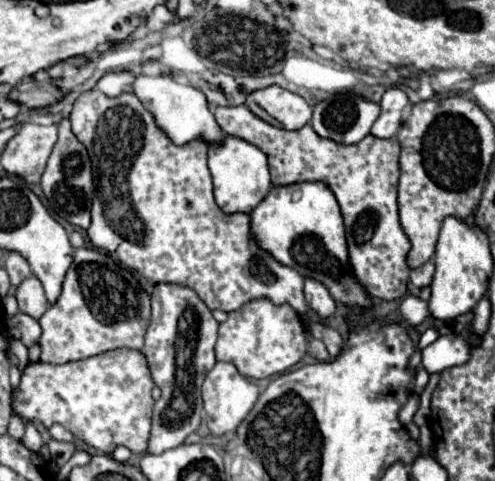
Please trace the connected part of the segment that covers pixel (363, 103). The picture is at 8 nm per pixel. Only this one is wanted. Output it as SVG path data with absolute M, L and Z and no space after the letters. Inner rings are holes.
M344 92L344 94L334 94L334 96L318 102L314 106L314 114L312 114L310 124L322 138L330 138L338 144L356 144L364 136L370 134L370 128L376 122L378 114L380 114L378 102L366 100L354 92Z

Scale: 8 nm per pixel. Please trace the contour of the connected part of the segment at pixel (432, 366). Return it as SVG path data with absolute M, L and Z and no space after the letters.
M446 334L422 350L422 366L428 374L460 366L470 358L470 342L466 334Z

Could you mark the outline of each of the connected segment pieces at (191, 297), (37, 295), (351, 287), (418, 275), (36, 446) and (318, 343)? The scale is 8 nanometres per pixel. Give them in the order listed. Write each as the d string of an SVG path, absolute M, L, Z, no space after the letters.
M156 284L152 290L152 322L146 332L146 344L144 344L144 356L148 360L152 380L162 390L160 402L154 404L154 416L152 416L152 432L150 432L150 444L148 452L162 454L170 448L180 446L188 434L196 432L202 420L202 396L200 388L204 382L206 372L216 364L216 346L218 338L218 320L212 316L212 310L200 300L192 288L184 288L182 284Z
M28 276L18 288L16 288L16 298L18 298L18 306L20 312L30 314L32 318L40 318L46 308L48 308L48 300L44 296L44 288L40 284L40 280L36 280L36 276Z
M296 182L290 186L272 186L268 196L252 210L252 232L258 240L258 244L268 250L278 262L292 266L302 276L320 280L328 286L334 300L346 304L346 306L358 306L358 308L370 308L370 300L366 290L354 280L352 270L348 266L348 250L346 250L346 236L344 236L344 224L340 206L336 202L334 192L324 182Z
M430 260L428 264L424 264L424 266L420 266L418 270L412 270L412 272L410 272L410 282L412 282L414 286L418 286L418 288L428 286L428 284L432 282L434 270L436 270L436 266L434 266L434 262Z
M28 422L28 424L26 424L26 434L24 434L24 438L22 438L22 444L24 444L28 450L32 450L32 452L38 452L38 450L42 448L42 440L40 440L40 434L38 434L34 422Z
M310 338L310 340L308 340L308 354L310 354L312 358L320 360L320 362L330 360L328 350L326 350L326 346L324 346L324 342L322 342L322 340L316 340L316 338Z

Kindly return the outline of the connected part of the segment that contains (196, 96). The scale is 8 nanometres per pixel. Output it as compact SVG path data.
M140 74L134 78L132 90L138 96L138 100L156 116L156 124L170 136L170 140L174 144L180 146L194 138L202 138L206 144L222 140L222 130L216 124L212 112L208 110L206 96L200 90L196 90L188 84L178 84L168 74L158 74L158 76Z

